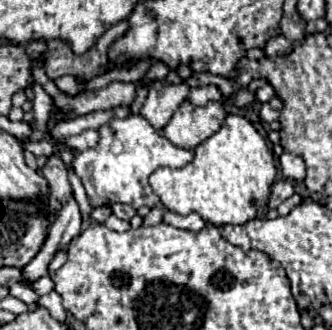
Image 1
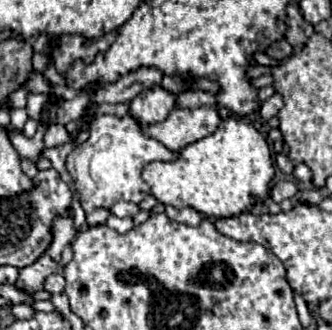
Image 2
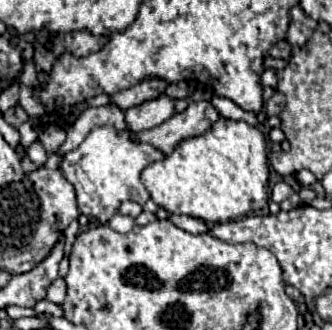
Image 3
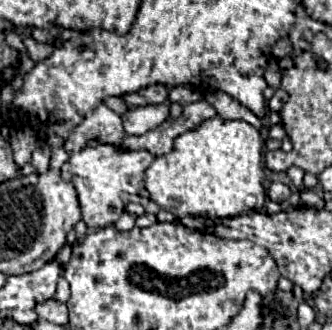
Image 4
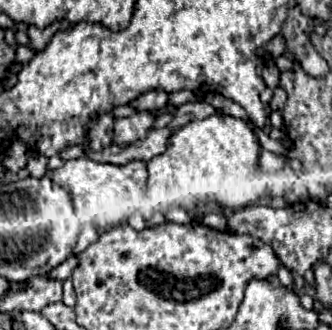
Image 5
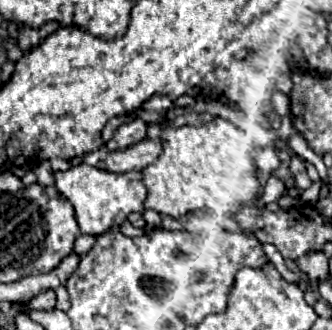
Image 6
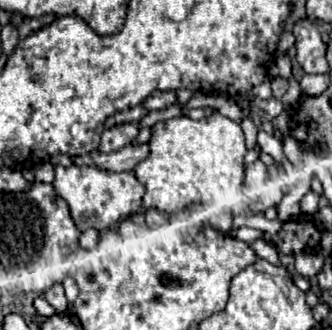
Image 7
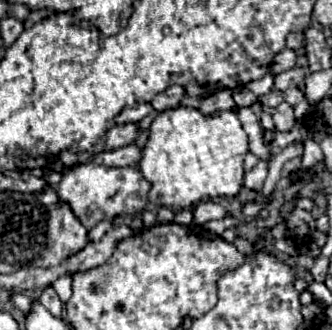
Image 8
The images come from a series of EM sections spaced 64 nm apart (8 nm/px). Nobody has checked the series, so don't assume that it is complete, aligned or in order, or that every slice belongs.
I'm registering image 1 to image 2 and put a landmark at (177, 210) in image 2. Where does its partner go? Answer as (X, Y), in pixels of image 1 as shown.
(181, 217)

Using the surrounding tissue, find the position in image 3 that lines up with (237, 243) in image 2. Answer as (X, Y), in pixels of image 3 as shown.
(237, 249)

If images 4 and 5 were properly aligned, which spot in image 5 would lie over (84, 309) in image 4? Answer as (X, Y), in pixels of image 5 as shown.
(87, 311)

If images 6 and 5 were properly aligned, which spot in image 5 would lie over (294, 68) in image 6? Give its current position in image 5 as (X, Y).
(287, 76)

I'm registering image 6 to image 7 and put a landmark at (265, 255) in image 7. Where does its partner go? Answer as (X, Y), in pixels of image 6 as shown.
(263, 250)

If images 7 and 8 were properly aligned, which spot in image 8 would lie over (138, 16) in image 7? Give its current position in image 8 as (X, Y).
(139, 17)

